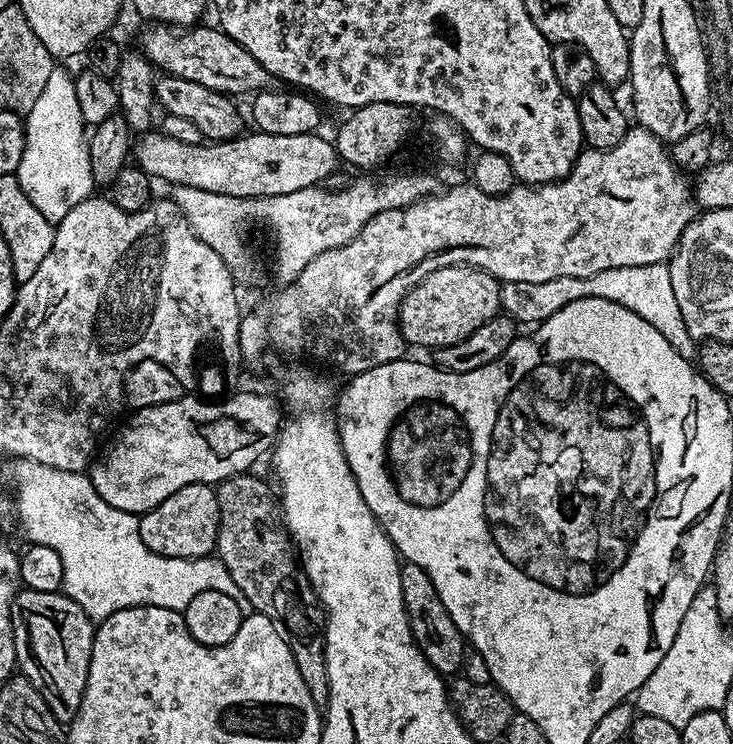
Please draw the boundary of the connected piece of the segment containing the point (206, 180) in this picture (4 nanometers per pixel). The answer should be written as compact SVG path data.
M149 130L139 137L140 140L134 144L134 160L137 165L144 171L148 177L155 178L157 181L165 180L171 186L179 186L182 188L197 188L198 190L206 190L214 194L226 194L227 196L237 196L238 198L246 198L247 200L256 200L260 196L277 196L278 194L294 194L294 190L306 190L314 188L325 183L324 180L338 165L338 157L336 155L336 145L331 139L323 140L320 134L313 135L311 138L285 138L282 136L271 136L259 130L252 130L252 133L241 134L233 139L223 142L201 142L199 144L191 144L190 142L178 142L178 138L170 138L163 130Z

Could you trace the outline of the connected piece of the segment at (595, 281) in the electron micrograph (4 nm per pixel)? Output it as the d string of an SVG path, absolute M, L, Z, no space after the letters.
M667 263L647 264L646 266L622 266L602 270L602 274L594 274L586 278L550 278L550 282L504 282L500 286L500 307L507 315L516 321L517 325L535 326L550 318L562 306L570 306L570 302L578 302L578 298L606 298L610 302L618 302L626 306L626 310L634 310L638 318L646 318L678 354L689 358L695 357L698 352L697 341L692 339L690 330L686 330L686 318L682 318L682 309L678 307L678 298L674 298L674 285L670 283L670 270Z

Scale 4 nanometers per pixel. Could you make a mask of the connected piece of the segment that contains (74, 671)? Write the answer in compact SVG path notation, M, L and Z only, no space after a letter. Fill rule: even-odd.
M24 588L16 593L12 603L12 625L19 671L36 687L38 694L48 700L54 718L58 718L65 726L71 725L82 706L82 694L86 690L92 643L96 637L94 621L86 614L86 610L82 610L77 600L71 600L63 591L43 592Z

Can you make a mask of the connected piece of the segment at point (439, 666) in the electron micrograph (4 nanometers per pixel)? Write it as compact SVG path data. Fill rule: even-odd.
M404 562L400 566L400 581L402 582L402 602L408 615L408 625L412 631L412 643L418 646L418 650L424 655L426 662L430 662L430 666L435 672L459 673L464 666L466 641L464 635L458 630L458 626L454 626L454 618L450 618L446 606L442 606L442 598L438 598L438 590L434 590L434 582L430 582L430 574L426 570L422 570L422 566Z

